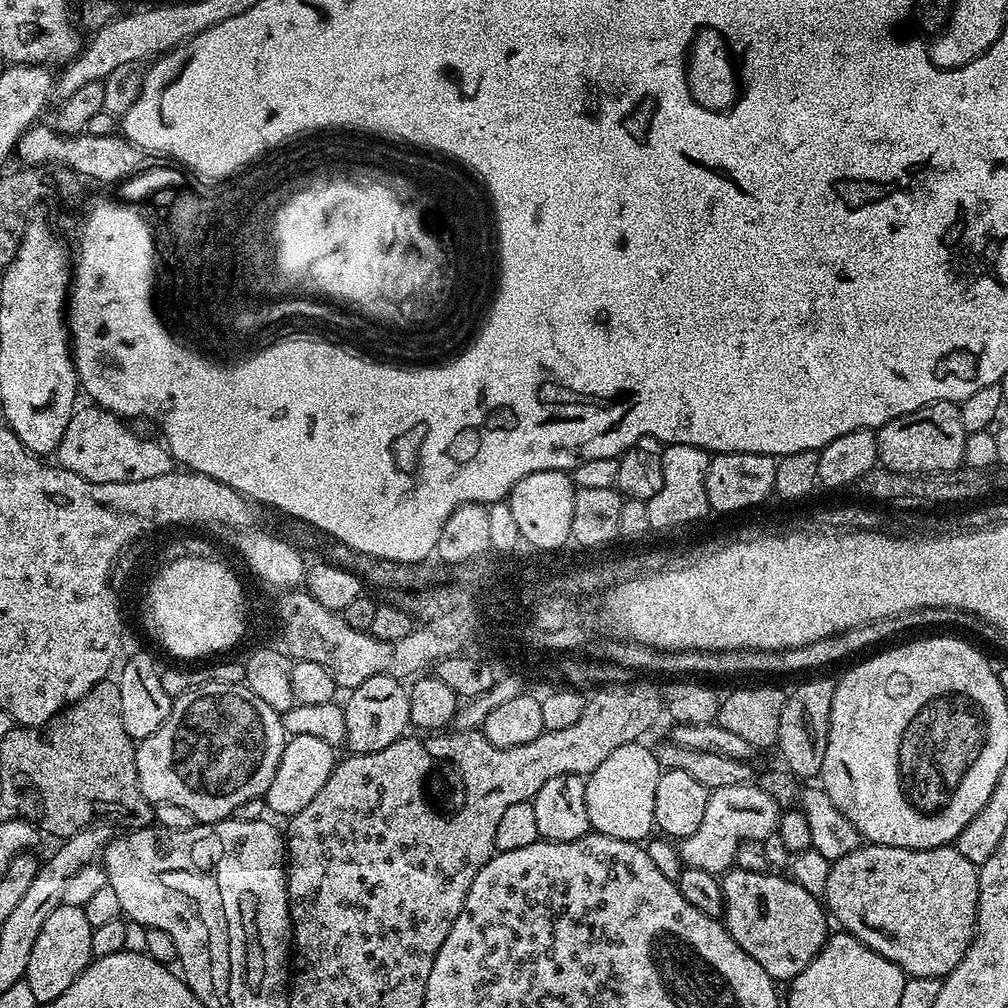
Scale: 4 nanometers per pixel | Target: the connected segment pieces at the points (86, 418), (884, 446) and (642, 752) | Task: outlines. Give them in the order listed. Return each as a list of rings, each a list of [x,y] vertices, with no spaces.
[[[93,404],[79,407],[72,413],[62,441],[59,442],[56,451],[59,467],[94,482],[141,481],[158,478],[175,469],[172,454],[163,443],[142,438],[125,424],[121,417]]]
[[[939,400],[910,414],[902,414],[875,429],[877,461],[883,467],[899,472],[937,472],[954,470],[964,464],[968,431],[962,426],[959,403]]]
[[[644,742],[618,746],[604,761],[588,775],[586,786],[586,814],[592,823],[591,831],[601,832],[610,838],[622,838],[633,842],[644,842],[656,828],[654,818],[654,794],[658,790],[661,774],[656,753]]]

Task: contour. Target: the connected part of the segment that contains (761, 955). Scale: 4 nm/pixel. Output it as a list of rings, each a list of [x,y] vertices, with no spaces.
[[[737,866],[723,873],[720,880],[725,901],[722,923],[734,942],[738,942],[773,980],[791,982],[824,949],[830,935],[830,920],[825,905],[810,894],[810,890],[787,875],[772,875],[771,871],[751,873]]]

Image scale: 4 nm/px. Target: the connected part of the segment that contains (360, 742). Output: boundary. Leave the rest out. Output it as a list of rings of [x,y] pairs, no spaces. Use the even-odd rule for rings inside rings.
[[[375,676],[366,678],[362,686],[351,689],[347,693],[348,701],[343,701],[344,717],[348,720],[347,747],[353,753],[377,752],[390,742],[400,739],[409,731],[412,719],[410,718],[410,698],[408,688],[401,681],[392,676]]]

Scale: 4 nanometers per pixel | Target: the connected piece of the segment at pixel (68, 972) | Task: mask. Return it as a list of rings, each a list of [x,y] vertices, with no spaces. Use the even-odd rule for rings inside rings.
[[[66,903],[59,904],[46,918],[46,922],[42,923],[42,930],[34,941],[34,948],[30,952],[30,960],[23,976],[34,994],[37,1005],[54,1002],[54,998],[66,994],[66,990],[74,986],[74,978],[78,978],[78,974],[82,974],[82,970],[86,970],[86,966],[92,963],[92,930],[90,922],[86,922],[83,907]]]

